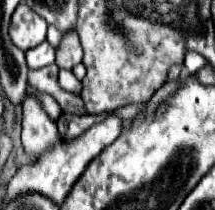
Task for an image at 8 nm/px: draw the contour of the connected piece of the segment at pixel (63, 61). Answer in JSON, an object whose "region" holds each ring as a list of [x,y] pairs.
{"region":[[[69,31],[63,35],[59,49],[57,49],[57,67],[59,69],[73,69],[77,63],[81,63],[83,59],[83,49],[79,43],[79,37],[75,31]]]}

